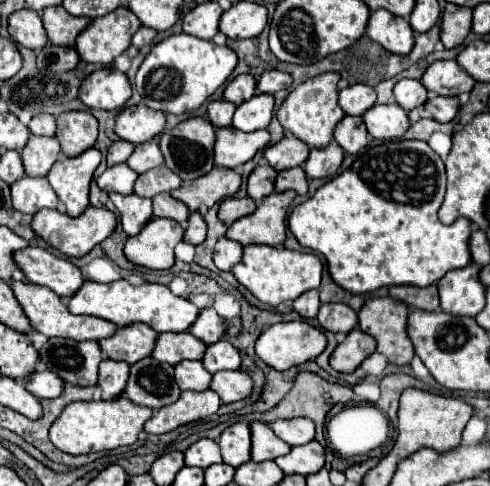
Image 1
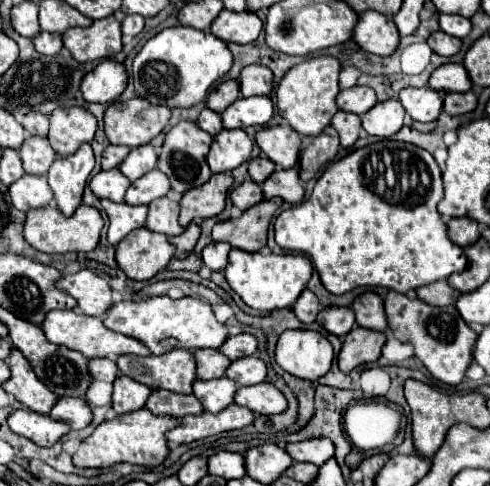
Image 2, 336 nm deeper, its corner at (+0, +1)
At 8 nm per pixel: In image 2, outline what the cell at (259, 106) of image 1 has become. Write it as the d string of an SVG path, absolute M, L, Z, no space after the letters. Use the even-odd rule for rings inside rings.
M249 96L235 100L223 114L223 128L265 126L273 116L273 104L267 96Z

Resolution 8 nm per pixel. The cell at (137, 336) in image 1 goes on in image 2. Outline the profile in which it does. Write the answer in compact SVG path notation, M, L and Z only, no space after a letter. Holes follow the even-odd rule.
M171 350L163 356L119 356L121 374L149 386L151 390L169 390L193 394L195 356L191 350Z

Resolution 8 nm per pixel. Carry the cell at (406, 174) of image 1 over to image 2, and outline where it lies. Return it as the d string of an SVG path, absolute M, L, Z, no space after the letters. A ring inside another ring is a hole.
M379 140L331 162L315 182L309 200L283 210L275 218L275 242L285 250L307 254L331 294L345 294L359 286L385 286L407 292L449 278L467 266L463 248L447 238L445 220L437 212L441 198L441 170L427 150L407 142Z

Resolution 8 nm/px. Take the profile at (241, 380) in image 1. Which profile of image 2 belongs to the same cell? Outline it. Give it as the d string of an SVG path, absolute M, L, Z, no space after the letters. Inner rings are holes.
M269 382L241 388L235 396L235 404L245 406L255 414L281 414L287 410L285 396Z

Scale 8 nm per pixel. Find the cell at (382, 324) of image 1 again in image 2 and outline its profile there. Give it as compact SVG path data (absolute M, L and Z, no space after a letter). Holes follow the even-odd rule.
M375 292L359 294L353 300L351 308L355 312L357 326L371 328L371 330L377 330L377 332L383 332L387 328L387 316L385 316L385 310L383 310L383 300Z

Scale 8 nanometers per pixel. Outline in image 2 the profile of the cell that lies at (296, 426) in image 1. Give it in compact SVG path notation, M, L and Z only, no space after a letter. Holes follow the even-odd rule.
M313 438L297 444L287 444L285 448L289 456L297 462L311 462L315 466L323 466L327 458L335 456L335 446L329 438Z

